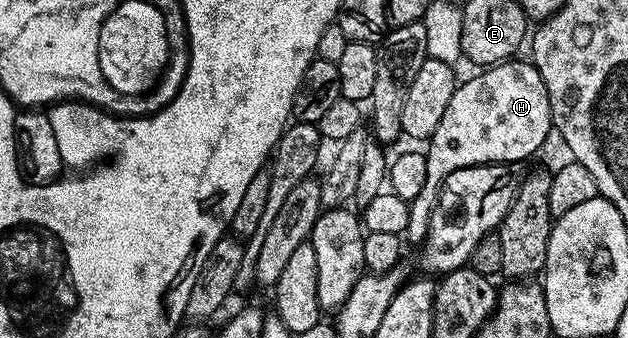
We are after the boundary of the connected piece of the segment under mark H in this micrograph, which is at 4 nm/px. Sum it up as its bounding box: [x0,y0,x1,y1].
[404,61,554,244]

